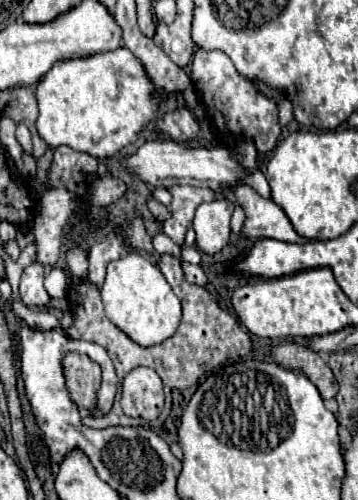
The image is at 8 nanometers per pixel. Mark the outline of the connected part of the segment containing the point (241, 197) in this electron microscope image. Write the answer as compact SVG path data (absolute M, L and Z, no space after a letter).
M236 185L234 189L236 201L240 207L246 211L246 223L242 235L246 239L278 239L278 241L288 241L288 243L308 243L312 239L300 237L292 223L288 221L286 213L272 201L260 197L252 187L248 185Z

